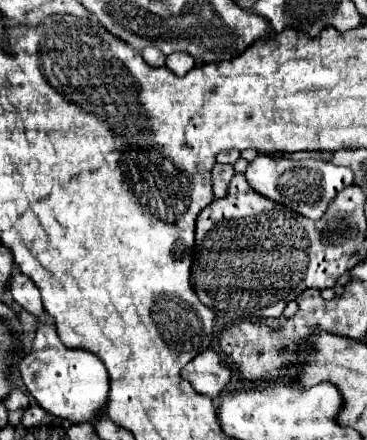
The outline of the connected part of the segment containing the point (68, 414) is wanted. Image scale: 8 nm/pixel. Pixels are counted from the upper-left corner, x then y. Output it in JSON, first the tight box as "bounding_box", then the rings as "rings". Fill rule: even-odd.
{"bounding_box":[18,320,110,424],"rings":[[[38,320],[32,352],[22,358],[18,370],[22,374],[28,392],[46,412],[70,420],[74,424],[94,422],[94,418],[104,414],[106,396],[110,392],[108,372],[104,364],[100,362],[98,356],[86,350],[70,350],[62,346],[56,330],[44,320]]]}

